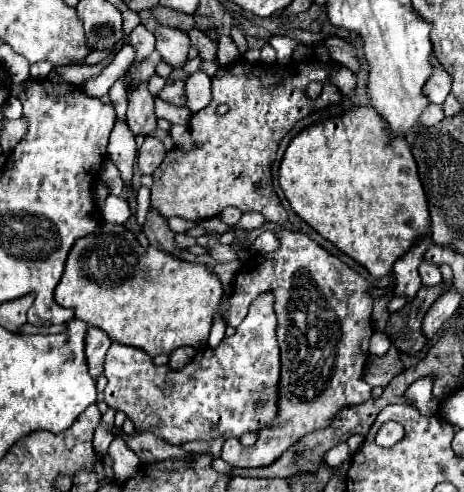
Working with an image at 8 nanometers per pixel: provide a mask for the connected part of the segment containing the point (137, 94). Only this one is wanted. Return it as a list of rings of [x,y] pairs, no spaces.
[[[146,84],[134,86],[130,100],[128,100],[128,128],[134,136],[142,134],[148,136],[156,130],[156,116],[154,116],[154,96],[148,92]]]

